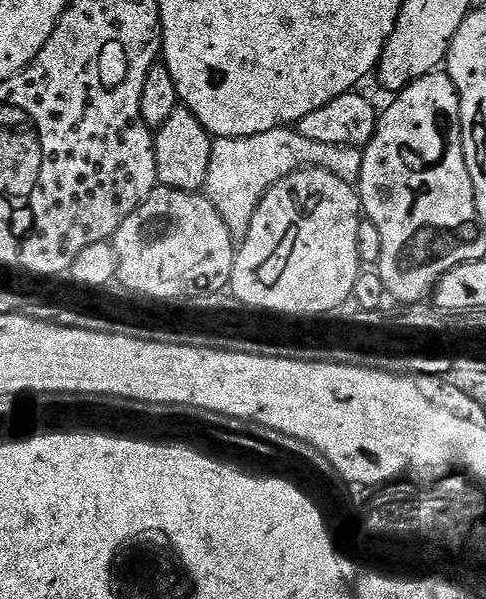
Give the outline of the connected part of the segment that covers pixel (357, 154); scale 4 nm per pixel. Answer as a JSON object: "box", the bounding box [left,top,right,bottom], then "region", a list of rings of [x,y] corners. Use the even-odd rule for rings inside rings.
{"box":[204,126,362,240],"region":[[[284,126],[256,136],[214,138],[204,193],[216,212],[220,212],[224,224],[228,224],[231,236],[241,240],[245,238],[248,228],[252,228],[252,216],[266,193],[281,178],[287,178],[297,170],[305,170],[307,166],[321,166],[340,176],[340,180],[354,184],[360,176],[362,150],[344,144],[316,144],[316,140],[308,140],[297,129]]]}

